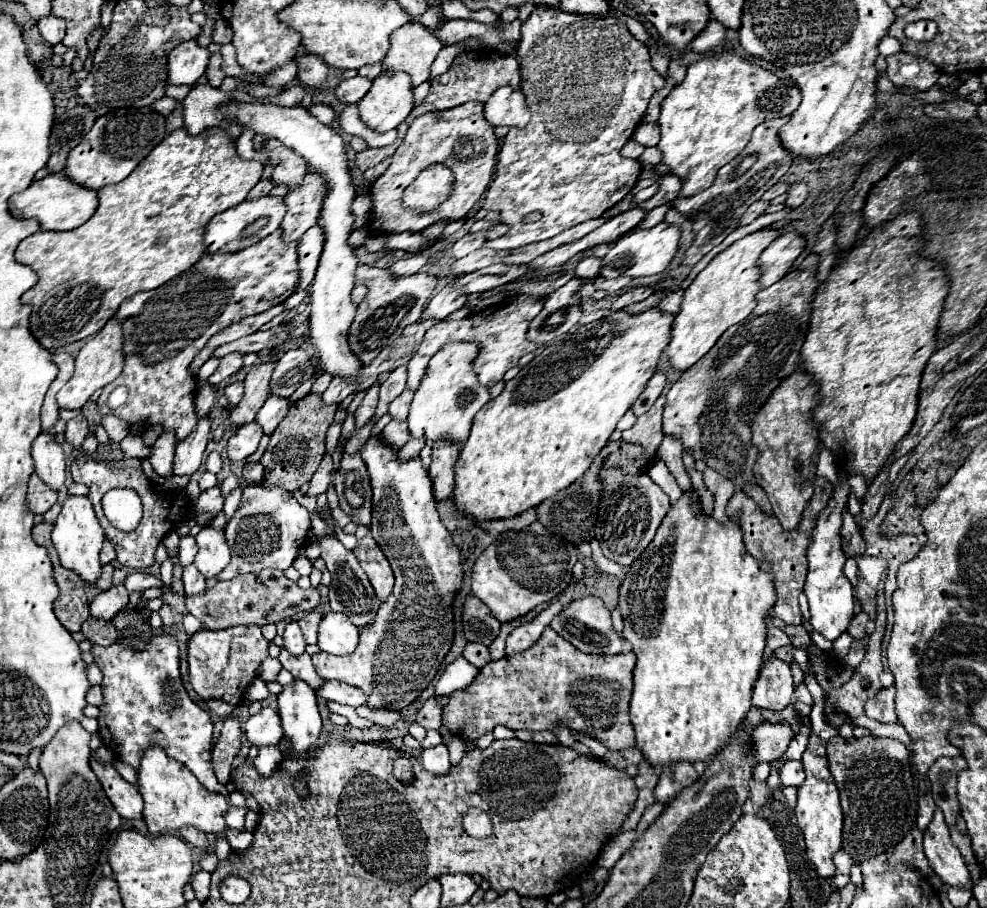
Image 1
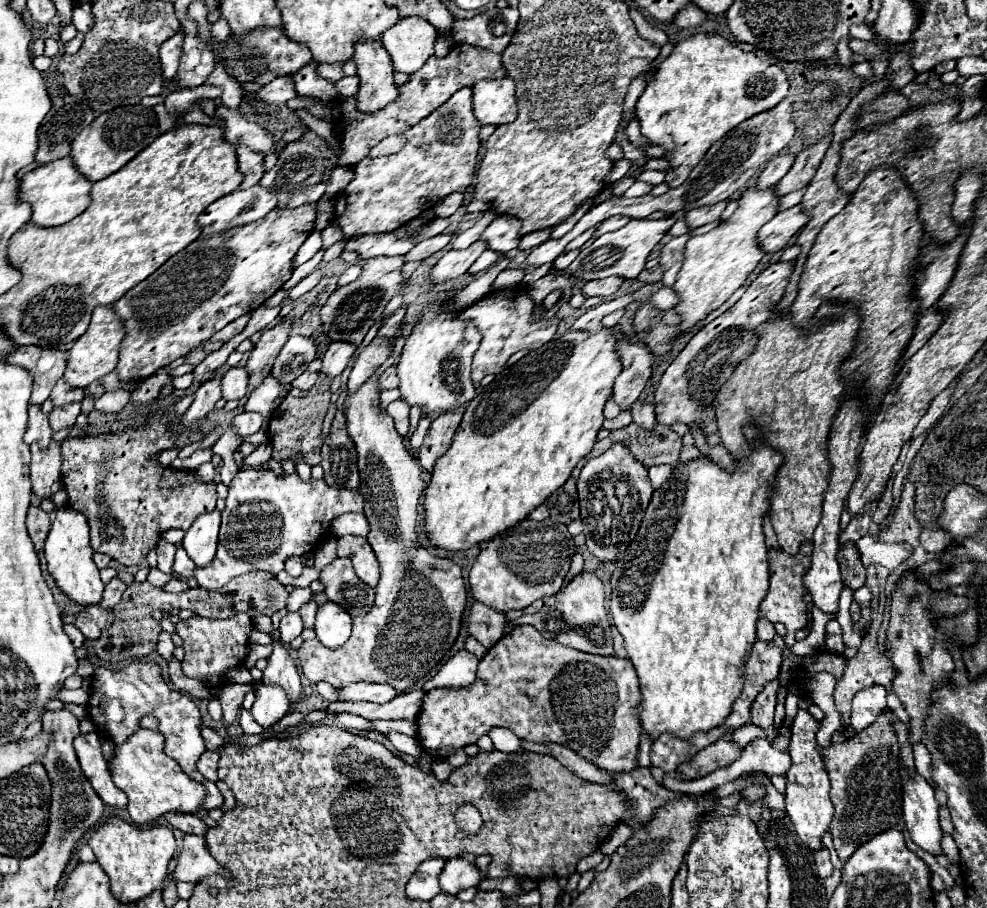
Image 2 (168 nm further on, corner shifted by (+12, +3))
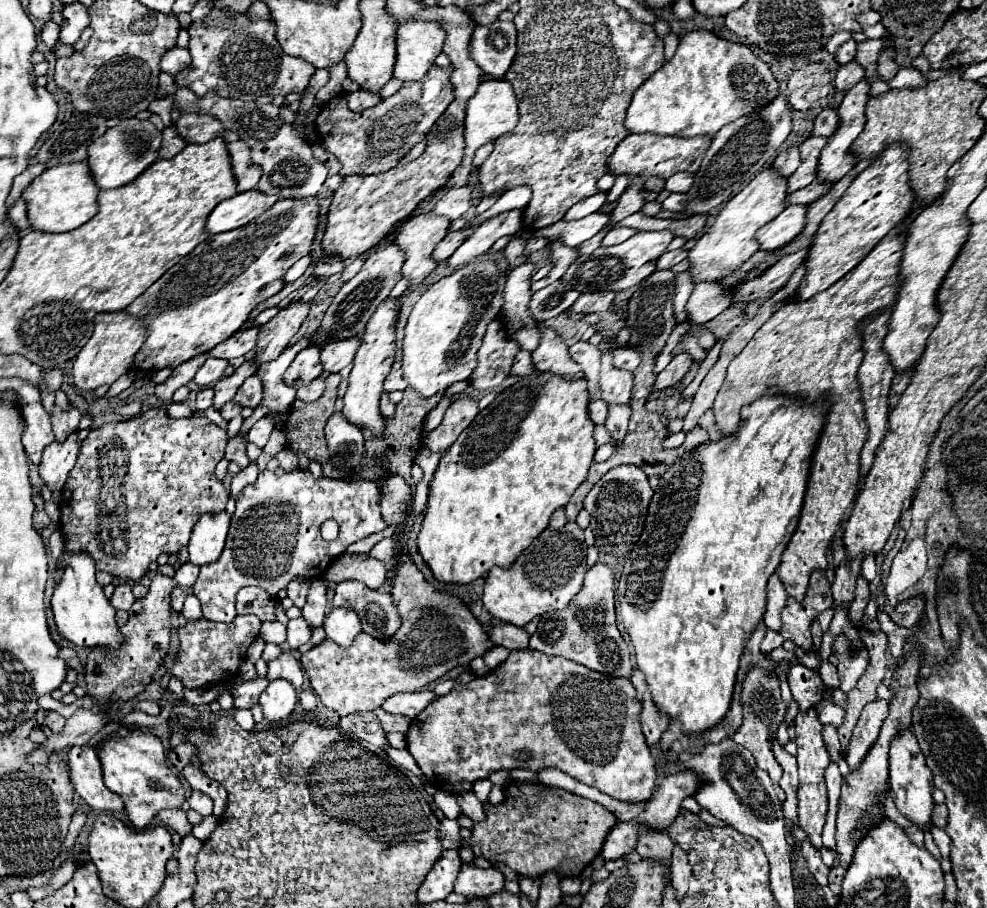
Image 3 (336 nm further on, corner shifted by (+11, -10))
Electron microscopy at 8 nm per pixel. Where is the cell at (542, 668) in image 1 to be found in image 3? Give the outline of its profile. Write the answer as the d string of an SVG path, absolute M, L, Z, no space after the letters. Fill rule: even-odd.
M533 649L511 651L507 661L493 669L489 675L471 681L469 685L455 685L445 697L437 697L427 705L407 731L407 749L417 761L427 781L441 791L461 795L473 791L473 783L487 779L493 771L501 769L531 769L541 771L545 767L557 767L573 779L595 787L613 799L625 803L647 803L655 789L655 759L639 723L641 703L637 701L635 687L629 679L607 677L597 671L589 671L583 665L545 655ZM517 749L529 749L533 759L517 761L513 753Z

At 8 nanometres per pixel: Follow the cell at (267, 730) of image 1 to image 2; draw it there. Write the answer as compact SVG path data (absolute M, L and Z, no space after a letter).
M266 684L256 688L256 702L250 708L250 712L262 728L270 728L272 724L276 724L288 710L290 704L282 688L266 686Z

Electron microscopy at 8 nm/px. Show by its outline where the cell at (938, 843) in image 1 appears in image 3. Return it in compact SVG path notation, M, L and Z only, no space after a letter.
M911 729L897 733L897 737L891 741L889 749L889 783L895 793L895 805L897 809L915 821L921 829L925 825L931 825L931 811L933 811L933 785L931 785L931 769L925 763L925 757L917 745L917 739Z

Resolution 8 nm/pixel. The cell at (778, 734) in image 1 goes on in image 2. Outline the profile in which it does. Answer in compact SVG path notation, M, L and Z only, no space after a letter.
M716 740L714 744L702 748L690 762L682 764L678 770L682 774L682 780L690 780L690 778L700 778L706 776L718 768L730 766L734 760L740 758L744 748L740 748L738 744L734 744L732 740Z

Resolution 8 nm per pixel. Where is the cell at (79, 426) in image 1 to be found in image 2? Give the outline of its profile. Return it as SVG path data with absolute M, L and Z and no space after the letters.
M68 404L64 408L54 408L50 412L50 416L48 416L52 430L58 432L62 428L72 428L76 418L78 418L78 414L80 414L80 404Z

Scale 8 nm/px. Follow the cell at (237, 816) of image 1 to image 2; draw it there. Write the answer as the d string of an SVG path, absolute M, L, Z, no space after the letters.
M134 660L132 664L128 664L120 670L110 670L110 668L98 666L94 670L94 676L92 676L86 712L88 712L88 718L94 722L94 726L98 728L98 734L104 736L106 740L112 740L116 746L122 744L136 730L140 730L140 720L144 716L154 716L158 720L158 732L166 740L164 752L170 758L174 758L190 778L202 782L208 788L208 798L204 802L204 809L209 811L222 808L224 798L216 783L204 780L204 776L200 776L200 772L196 770L196 760L206 750L204 738L202 738L200 710L194 704L194 700L190 700L182 692L172 690L164 682L164 678L160 674L160 666L156 662Z

